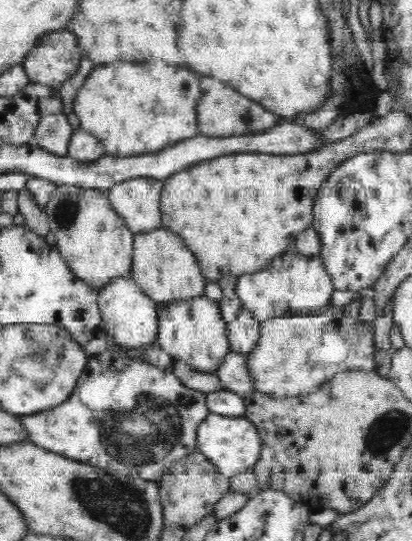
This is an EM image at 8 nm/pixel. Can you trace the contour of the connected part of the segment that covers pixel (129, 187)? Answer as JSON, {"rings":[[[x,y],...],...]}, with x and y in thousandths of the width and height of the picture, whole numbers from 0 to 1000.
{"rings":[[[330,327],[262,348],[272,386],[325,433],[391,421],[396,331]]]}

